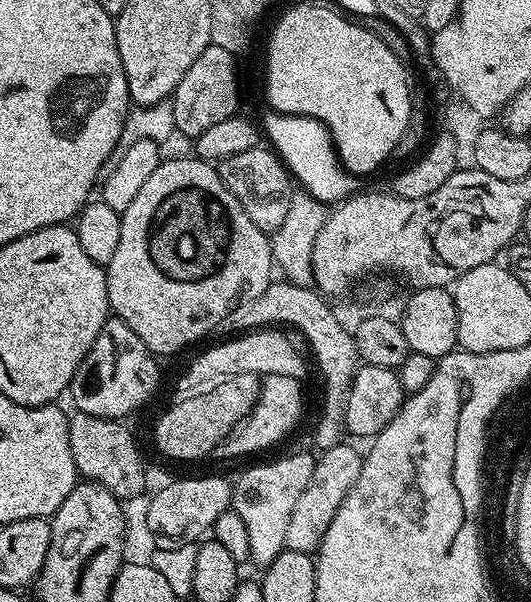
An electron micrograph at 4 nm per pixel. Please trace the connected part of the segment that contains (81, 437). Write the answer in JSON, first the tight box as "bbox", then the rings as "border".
{"bbox":[69,411,145,501],"border":[[[77,411],[69,415],[69,440],[71,457],[82,480],[103,485],[116,499],[128,501],[145,487],[145,463],[141,451],[124,422],[100,419]]]}

